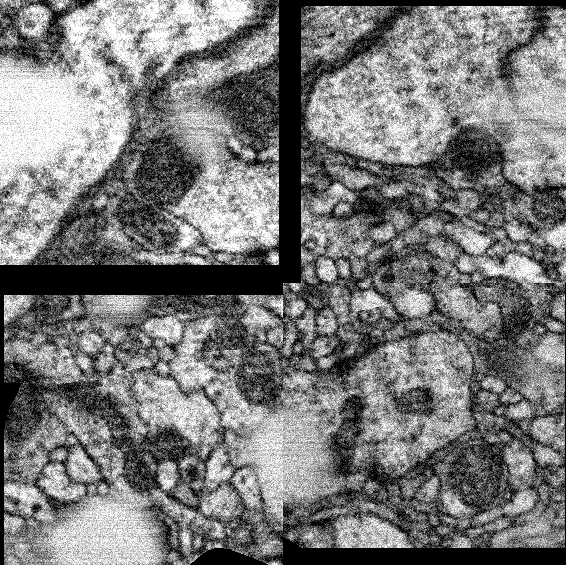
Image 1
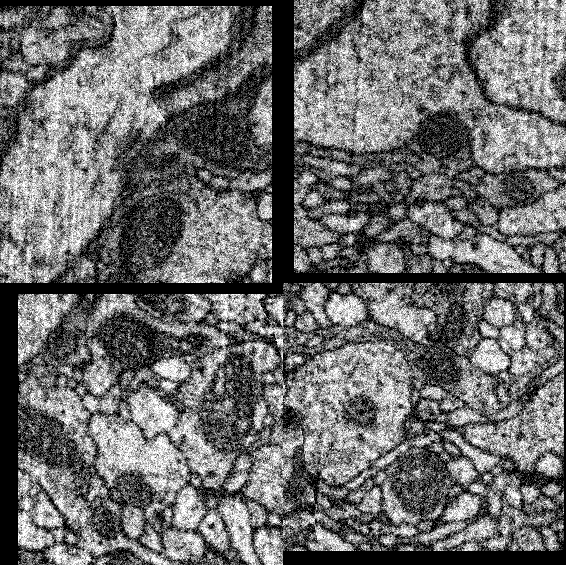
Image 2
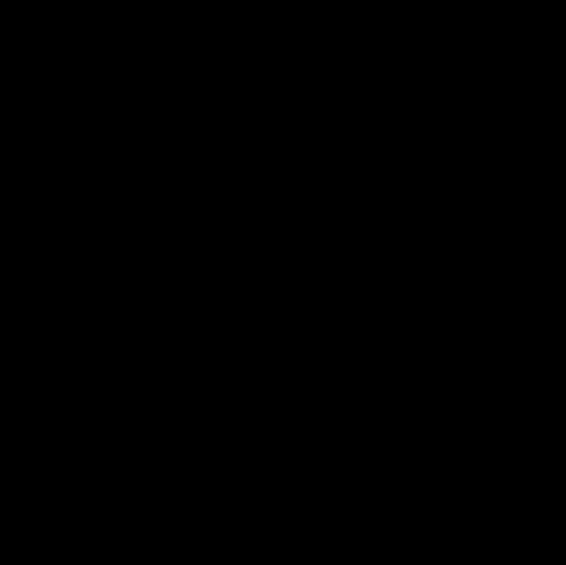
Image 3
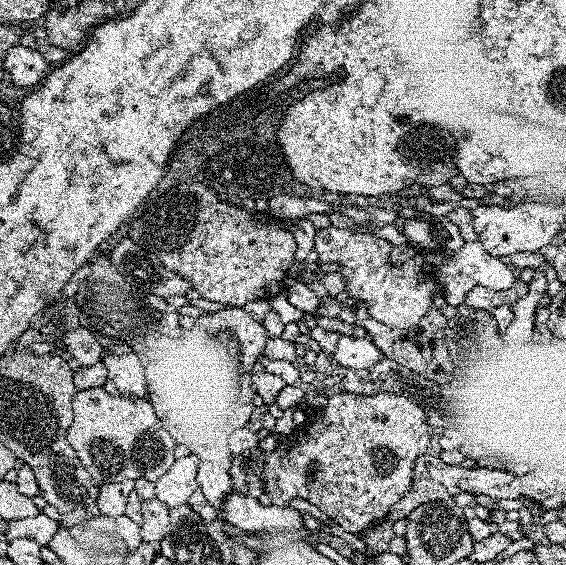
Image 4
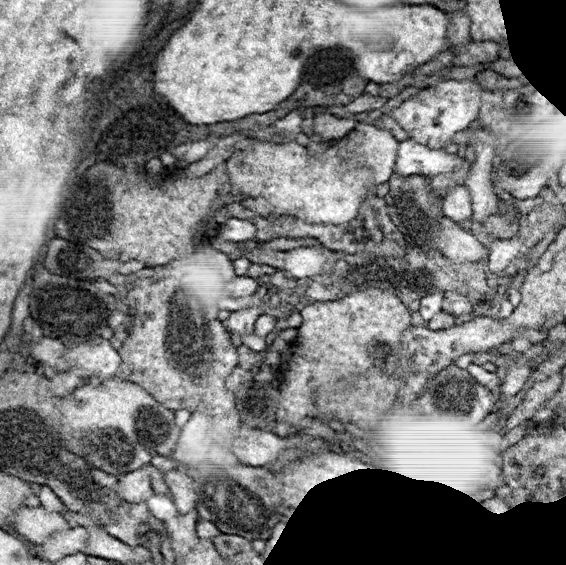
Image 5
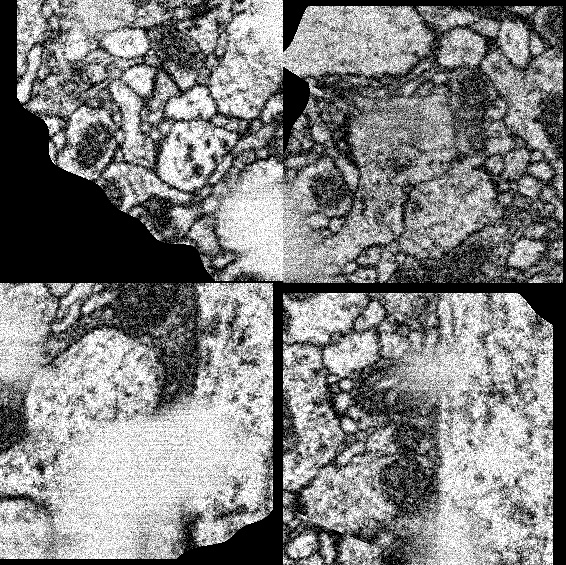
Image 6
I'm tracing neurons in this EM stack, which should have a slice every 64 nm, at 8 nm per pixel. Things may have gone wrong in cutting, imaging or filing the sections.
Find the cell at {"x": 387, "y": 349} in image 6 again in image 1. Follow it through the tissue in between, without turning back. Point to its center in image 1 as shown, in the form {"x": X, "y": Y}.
{"x": 90, "y": 343}

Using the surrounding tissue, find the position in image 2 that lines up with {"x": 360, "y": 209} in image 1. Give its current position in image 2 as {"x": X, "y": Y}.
{"x": 331, "y": 197}

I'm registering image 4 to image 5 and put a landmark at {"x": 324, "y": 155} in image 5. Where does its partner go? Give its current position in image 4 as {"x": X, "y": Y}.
{"x": 408, "y": 259}

